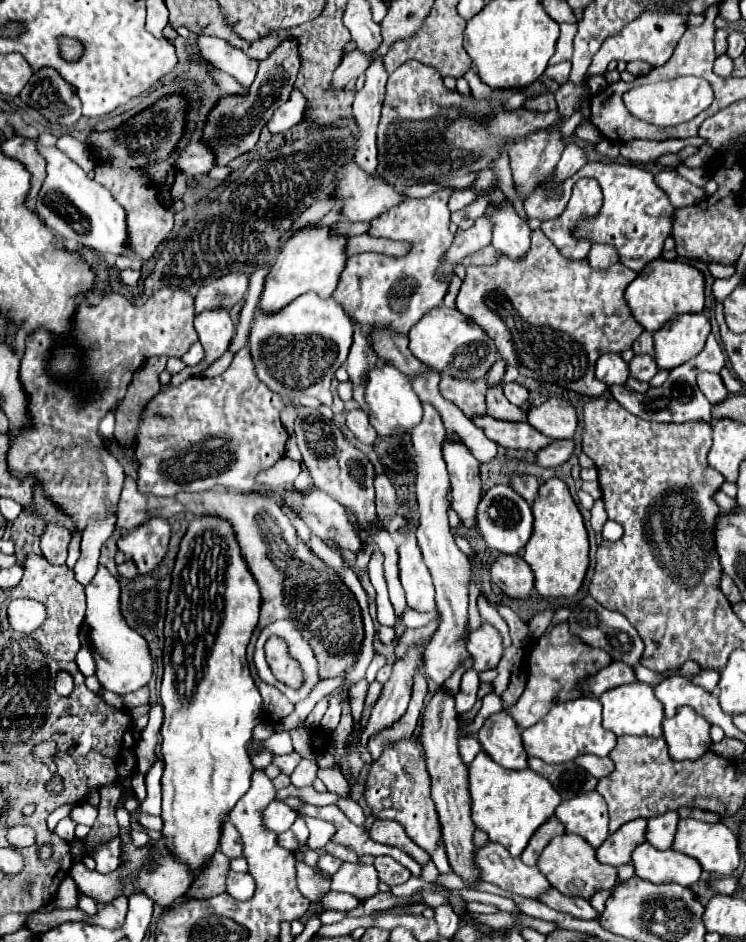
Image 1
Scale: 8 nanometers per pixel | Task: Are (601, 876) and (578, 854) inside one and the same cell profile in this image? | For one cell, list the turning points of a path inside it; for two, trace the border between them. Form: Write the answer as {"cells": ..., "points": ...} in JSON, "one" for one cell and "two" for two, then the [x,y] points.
{"cells":"one","points":[[593,863]]}

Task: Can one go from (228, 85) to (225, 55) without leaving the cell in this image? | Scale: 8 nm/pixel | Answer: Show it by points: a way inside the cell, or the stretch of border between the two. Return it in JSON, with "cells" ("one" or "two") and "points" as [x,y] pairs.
{"cells":"two","points":[[211,67],[221,70],[222,72],[227,72],[231,77],[234,77],[242,86],[244,86],[244,88],[247,88]]}

